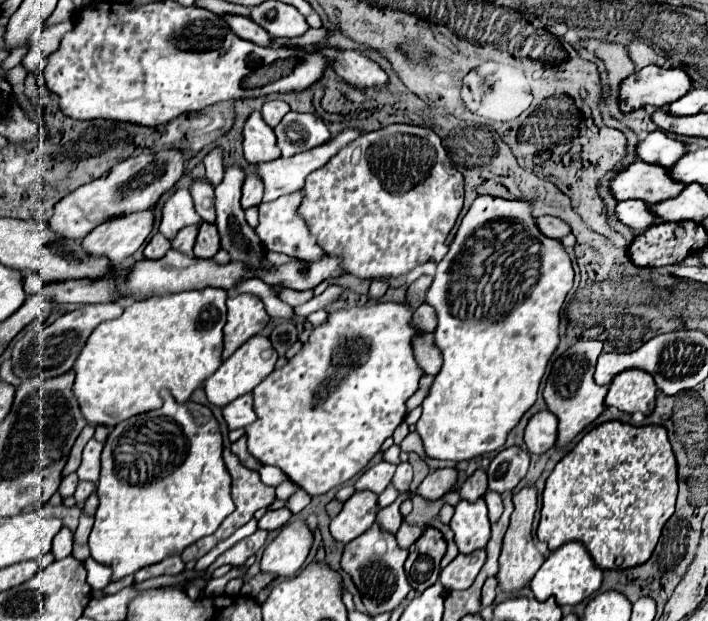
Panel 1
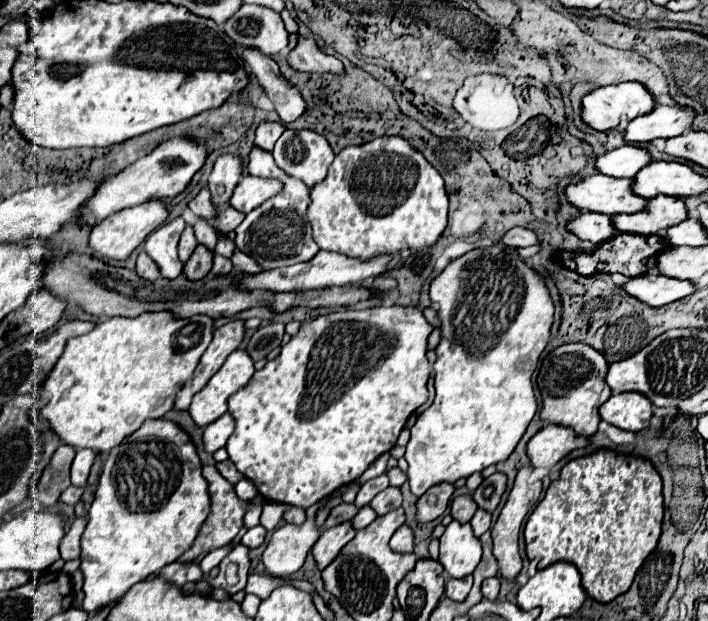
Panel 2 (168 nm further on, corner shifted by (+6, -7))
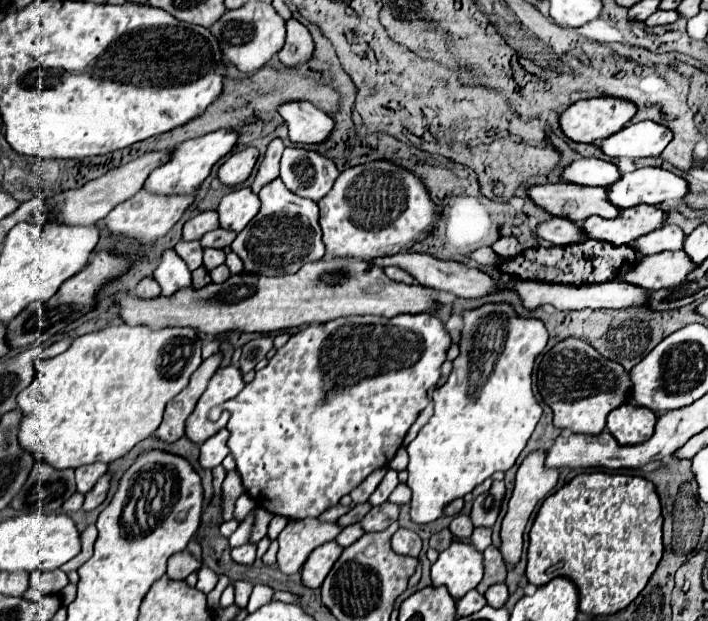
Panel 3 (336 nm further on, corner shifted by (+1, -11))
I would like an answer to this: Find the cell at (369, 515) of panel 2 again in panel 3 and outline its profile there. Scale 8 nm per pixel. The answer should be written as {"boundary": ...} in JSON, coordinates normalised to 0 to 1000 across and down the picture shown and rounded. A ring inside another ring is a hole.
{"boundary":[[[504,842],[504,845],[493,845],[493,849],[487,849],[473,868],[476,868],[476,874],[482,874],[482,881],[493,881],[493,878],[501,874],[513,858],[516,858],[513,849]]]}

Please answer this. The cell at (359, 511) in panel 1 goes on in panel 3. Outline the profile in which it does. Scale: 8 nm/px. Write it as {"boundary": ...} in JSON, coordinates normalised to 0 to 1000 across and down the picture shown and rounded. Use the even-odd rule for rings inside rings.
{"boundary":[[[465,871],[465,874],[456,874],[453,881],[448,881],[431,903],[431,913],[425,916],[428,939],[442,948],[453,945],[456,932],[462,929],[462,923],[473,910],[473,903],[482,897],[482,890],[484,890],[484,881],[476,871]]]}

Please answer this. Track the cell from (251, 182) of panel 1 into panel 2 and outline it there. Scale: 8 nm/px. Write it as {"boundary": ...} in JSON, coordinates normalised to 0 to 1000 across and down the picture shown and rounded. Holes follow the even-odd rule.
{"boundary":[[[314,333],[311,340],[308,340],[308,349],[302,353],[302,359],[299,359],[299,366],[308,372],[308,375],[325,375],[325,372],[331,372],[339,359],[342,359],[342,353],[345,353],[345,346],[339,343],[339,340],[331,340],[328,333]]]}

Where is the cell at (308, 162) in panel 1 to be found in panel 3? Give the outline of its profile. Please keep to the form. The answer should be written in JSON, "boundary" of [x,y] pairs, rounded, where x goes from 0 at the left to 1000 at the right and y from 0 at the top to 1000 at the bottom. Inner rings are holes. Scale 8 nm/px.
{"boundary":[[[352,301],[335,304],[312,320],[306,333],[309,359],[312,366],[338,375],[366,343],[366,333],[369,333],[369,320],[363,317],[363,311],[357,311],[357,304]]]}

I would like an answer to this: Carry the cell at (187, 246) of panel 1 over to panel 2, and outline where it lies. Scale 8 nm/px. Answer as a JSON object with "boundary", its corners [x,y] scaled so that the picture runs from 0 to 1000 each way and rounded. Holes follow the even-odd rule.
{"boundary":[[[263,362],[260,372],[257,372],[257,382],[254,382],[254,391],[251,391],[251,407],[254,407],[254,417],[257,417],[260,424],[268,417],[271,404],[277,401],[277,395],[280,395],[280,391],[277,391],[274,372],[271,372],[268,362]]]}

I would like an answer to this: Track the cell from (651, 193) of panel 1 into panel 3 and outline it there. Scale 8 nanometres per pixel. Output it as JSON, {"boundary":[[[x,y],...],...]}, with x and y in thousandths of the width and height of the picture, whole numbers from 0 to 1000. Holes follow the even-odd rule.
{"boundary":[[[773,295],[747,304],[747,317],[784,349],[823,359],[835,346],[869,353],[880,340],[860,324],[857,301],[829,301],[815,295]]]}

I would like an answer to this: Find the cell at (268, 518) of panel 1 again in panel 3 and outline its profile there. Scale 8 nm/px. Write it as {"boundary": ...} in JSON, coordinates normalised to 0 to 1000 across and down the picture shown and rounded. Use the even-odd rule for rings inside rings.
{"boundary":[[[346,874],[340,881],[326,884],[329,903],[343,907],[343,910],[355,910],[360,903],[360,890],[363,890],[363,874]]]}

